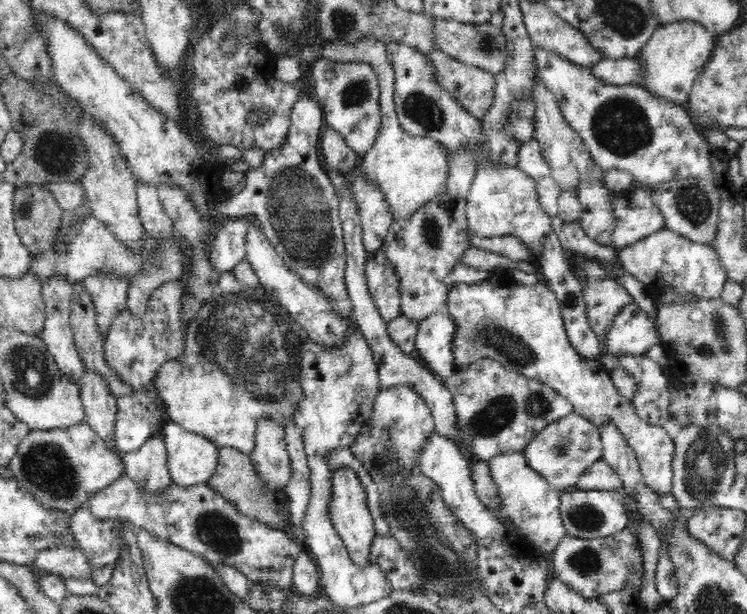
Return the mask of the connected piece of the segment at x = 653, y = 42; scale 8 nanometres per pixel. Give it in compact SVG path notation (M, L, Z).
M690 20L662 24L637 52L641 62L641 76L637 84L646 88L654 96L685 106L694 81L702 74L704 66L712 56L716 37L700 25Z

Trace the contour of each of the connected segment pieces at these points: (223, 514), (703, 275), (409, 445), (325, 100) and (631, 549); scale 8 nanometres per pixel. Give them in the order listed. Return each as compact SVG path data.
M124 474L118 481L112 482L110 486L105 486L102 490L91 494L87 502L90 513L100 520L118 518L128 521L133 524L135 529L146 529L150 534L162 540L168 540L184 550L200 554L214 566L218 563L234 566L244 573L251 583L269 584L272 588L291 591L295 560L302 551L307 550L302 542L290 537L287 531L244 517L236 509L236 506L232 505L220 493L212 490L206 482L196 484L196 486L182 486L172 483L166 492L145 494L135 480Z
M667 229L660 230L628 246L619 249L618 255L624 269L646 286L662 282L674 288L674 293L696 295L698 299L721 298L725 282L728 280L726 269L718 259L712 244L700 244Z
M398 384L378 393L370 416L349 449L368 470L370 478L377 483L392 476L392 472L416 470L418 456L434 432L433 413L424 399L409 386Z
M319 58L311 65L310 78L314 80L314 94L323 110L324 125L333 128L340 136L344 137L345 143L353 148L353 151L362 158L364 154L374 146L381 126L381 108L379 98L381 95L379 80L371 64L359 59L350 62L338 62Z
M629 527L604 538L578 538L566 535L550 556L550 574L584 598L619 591L632 575L643 576L643 556L639 540Z

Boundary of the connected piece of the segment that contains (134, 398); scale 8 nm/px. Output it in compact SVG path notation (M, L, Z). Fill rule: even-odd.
M149 388L117 399L114 443L120 453L136 452L146 440L159 433L162 409L160 399Z

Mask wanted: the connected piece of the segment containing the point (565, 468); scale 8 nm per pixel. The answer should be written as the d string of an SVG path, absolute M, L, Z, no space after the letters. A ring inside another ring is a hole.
M573 410L562 418L549 422L528 442L522 452L534 472L541 474L552 488L562 490L576 485L588 466L603 458L603 444L596 425Z

